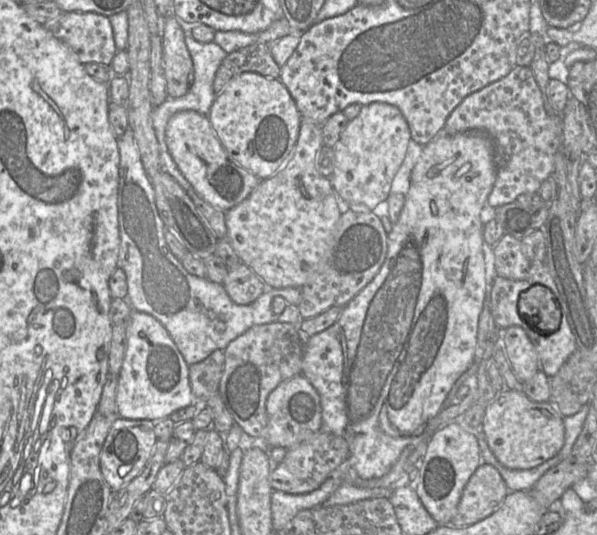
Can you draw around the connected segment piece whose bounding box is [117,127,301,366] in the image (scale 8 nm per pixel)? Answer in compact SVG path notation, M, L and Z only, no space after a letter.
M129 127L117 139L117 150L117 266L126 274L126 301L133 310L152 315L166 328L189 366L203 361L215 350L224 350L232 340L250 328L275 322L278 316L272 311L273 298L280 296L294 305L300 302L299 288L266 288L251 304L238 305L229 298L221 284L190 274L166 243L165 225L156 208L154 189Z

